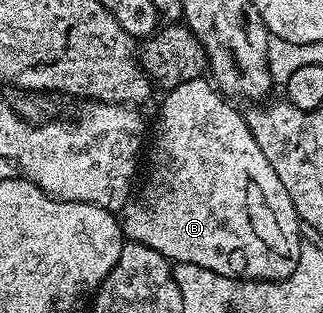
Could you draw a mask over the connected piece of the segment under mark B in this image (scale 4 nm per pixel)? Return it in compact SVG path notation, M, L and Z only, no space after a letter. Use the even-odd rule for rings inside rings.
M199 77L187 83L179 83L179 87L168 90L164 97L161 114L157 117L158 123L161 124L161 134L158 135L157 142L153 145L153 154L149 157L149 174L145 177L145 186L136 190L135 196L123 210L123 216L120 218L122 234L130 242L151 247L151 251L159 251L159 255L163 255L171 263L203 267L207 271L215 271L215 275L240 277L246 281L282 281L290 277L299 263L303 225L291 203L291 195L287 195L287 187L279 183L279 175L275 175L271 163L267 163L263 151L259 151L259 145L255 143L244 118L239 113L237 115L229 106L232 104L208 80Z

